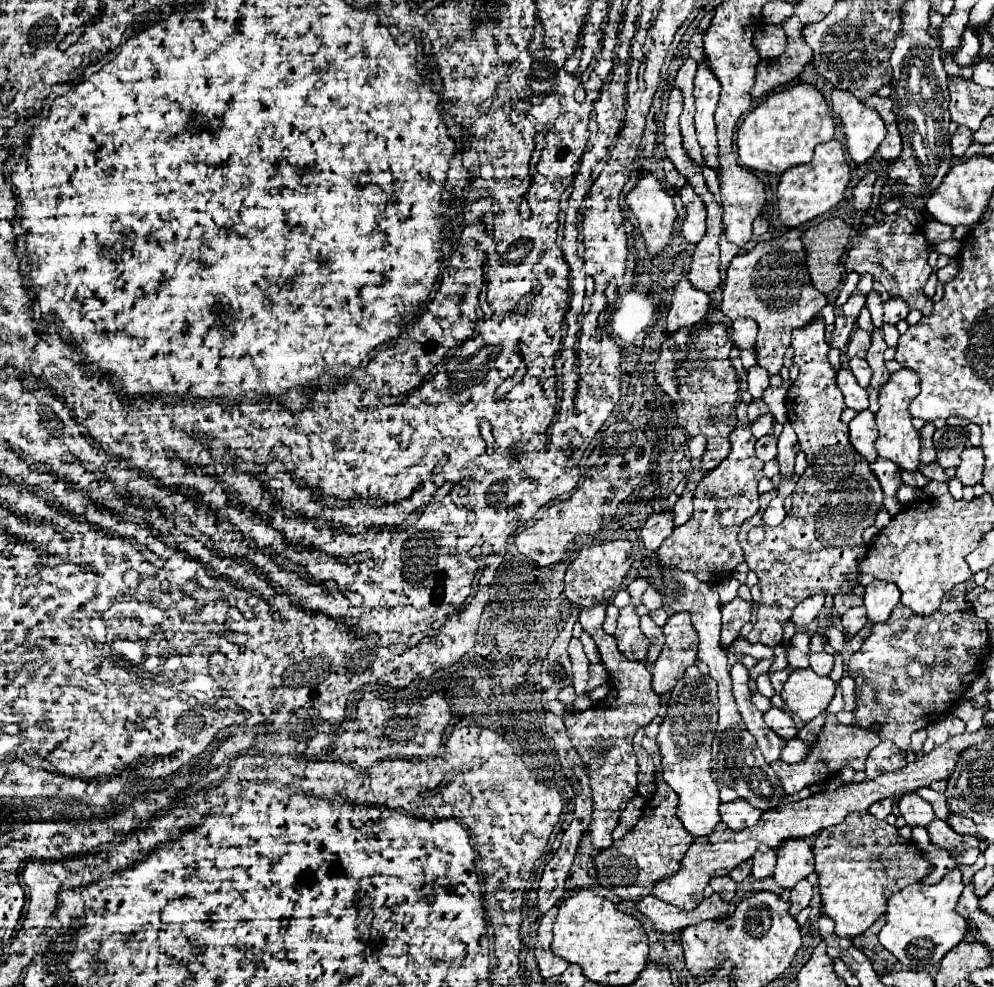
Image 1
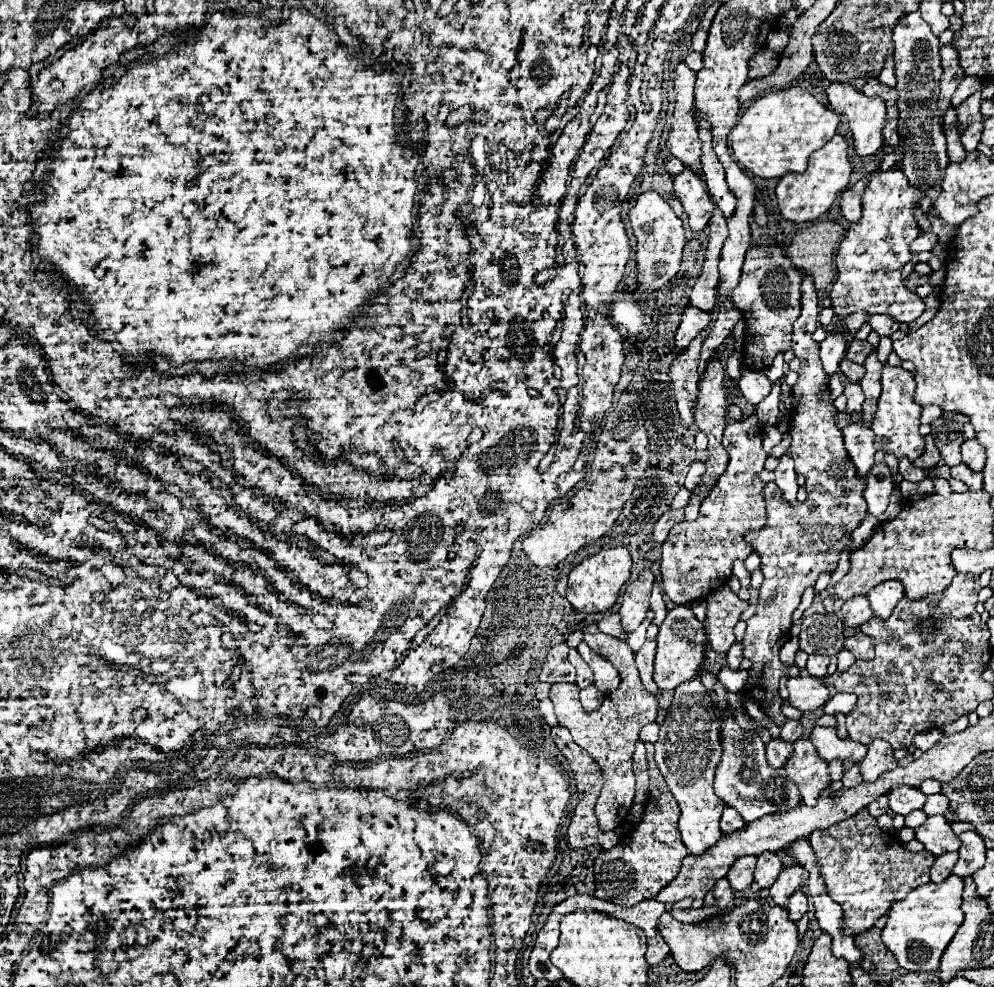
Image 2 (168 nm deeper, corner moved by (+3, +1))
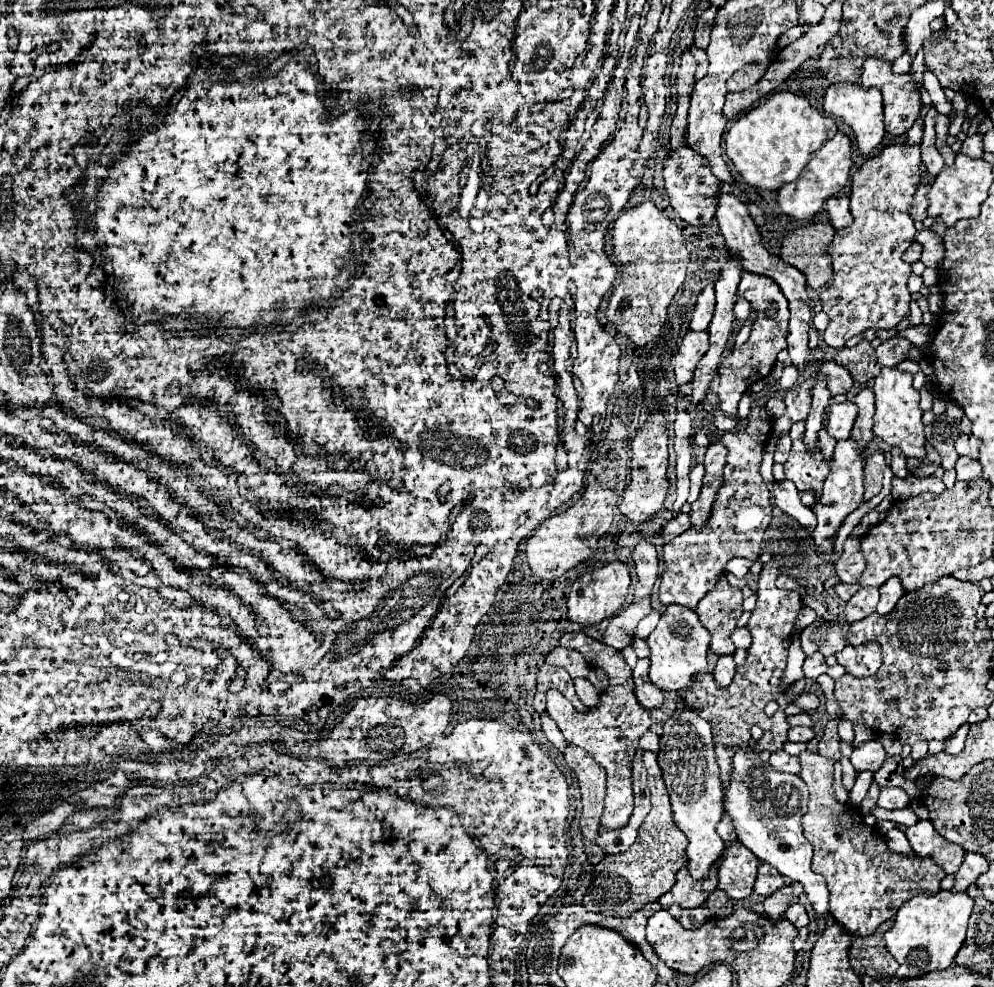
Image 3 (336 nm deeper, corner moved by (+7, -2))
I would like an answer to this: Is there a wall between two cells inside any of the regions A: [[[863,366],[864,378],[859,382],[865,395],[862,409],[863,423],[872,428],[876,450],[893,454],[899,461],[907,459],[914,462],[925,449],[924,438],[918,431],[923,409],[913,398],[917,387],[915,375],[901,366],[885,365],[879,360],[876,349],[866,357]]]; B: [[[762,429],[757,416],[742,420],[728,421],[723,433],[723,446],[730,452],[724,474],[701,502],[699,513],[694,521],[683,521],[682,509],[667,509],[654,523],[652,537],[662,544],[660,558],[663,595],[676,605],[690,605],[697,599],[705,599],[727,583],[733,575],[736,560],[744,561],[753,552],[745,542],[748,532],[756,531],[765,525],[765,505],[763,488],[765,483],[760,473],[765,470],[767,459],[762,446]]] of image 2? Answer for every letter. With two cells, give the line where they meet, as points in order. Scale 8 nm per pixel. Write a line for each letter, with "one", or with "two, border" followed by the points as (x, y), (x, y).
A: two, border (884, 364), (881, 370), (880, 394), (870, 425)
B: two, border (682, 521), (680, 520), (668, 532), (665, 540), (661, 543)

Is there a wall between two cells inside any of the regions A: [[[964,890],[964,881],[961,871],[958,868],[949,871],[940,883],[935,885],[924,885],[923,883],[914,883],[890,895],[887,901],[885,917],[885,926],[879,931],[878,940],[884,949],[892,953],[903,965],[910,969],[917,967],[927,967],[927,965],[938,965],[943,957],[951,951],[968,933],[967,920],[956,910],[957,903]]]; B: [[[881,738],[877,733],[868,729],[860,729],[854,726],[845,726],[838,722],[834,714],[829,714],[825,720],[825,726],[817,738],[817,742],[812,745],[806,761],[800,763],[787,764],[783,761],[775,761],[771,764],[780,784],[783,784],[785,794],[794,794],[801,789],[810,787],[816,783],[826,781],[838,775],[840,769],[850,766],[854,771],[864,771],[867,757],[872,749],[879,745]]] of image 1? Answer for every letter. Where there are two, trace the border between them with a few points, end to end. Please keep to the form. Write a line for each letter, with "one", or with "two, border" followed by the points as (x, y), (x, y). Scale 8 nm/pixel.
A: one
B: one

